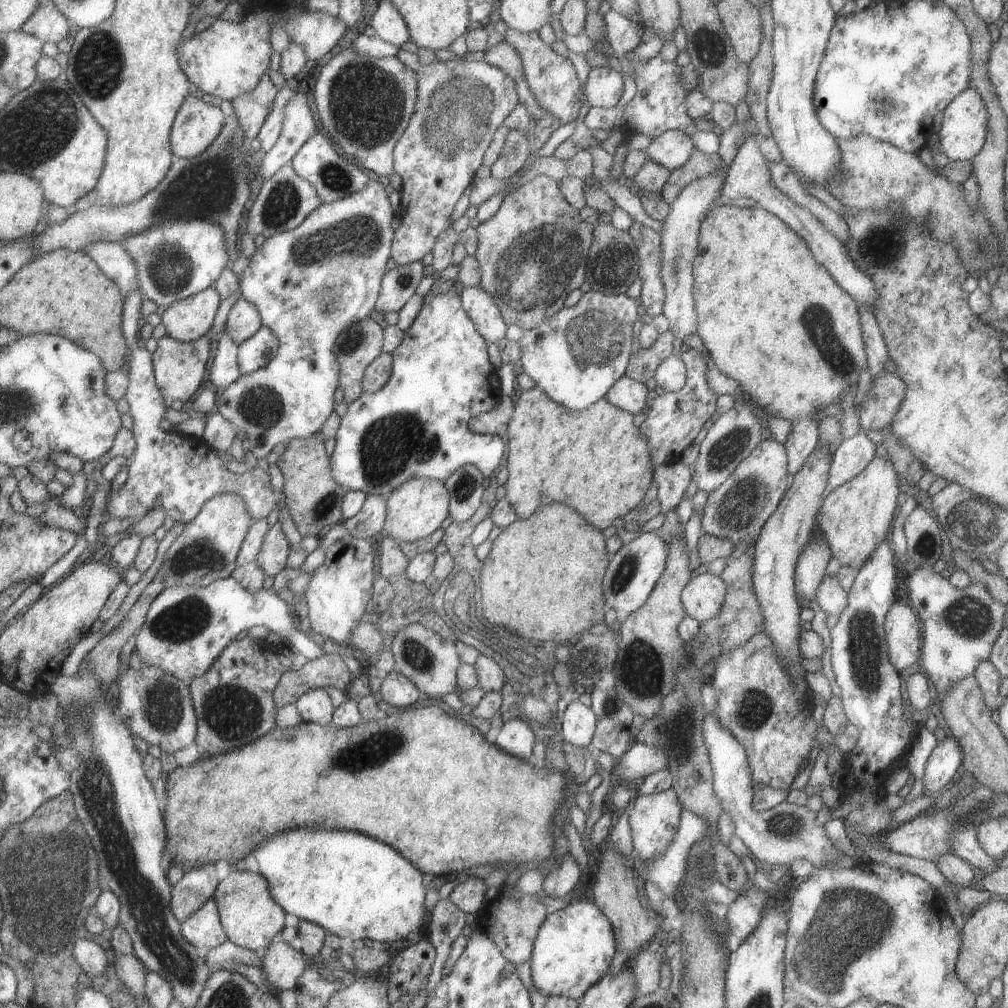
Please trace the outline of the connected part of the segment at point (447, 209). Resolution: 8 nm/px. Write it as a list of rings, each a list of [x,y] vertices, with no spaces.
[[[463,56],[451,61],[436,60],[429,65],[421,65],[418,74],[419,105],[395,152],[396,173],[403,179],[401,225],[396,229],[392,244],[392,258],[397,266],[424,260],[426,254],[435,251],[440,235],[453,225],[452,217],[460,200],[475,184],[476,172],[484,166],[486,152],[490,150],[496,132],[522,104],[516,79],[485,60],[468,62]]]

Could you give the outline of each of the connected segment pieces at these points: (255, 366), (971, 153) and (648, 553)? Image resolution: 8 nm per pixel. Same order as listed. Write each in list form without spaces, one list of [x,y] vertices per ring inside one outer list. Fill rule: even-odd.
[[[264,325],[258,334],[241,344],[239,361],[243,374],[266,368],[278,356],[280,349],[280,337],[275,330]]]
[[[968,87],[956,98],[953,98],[952,102],[943,111],[943,123],[939,131],[943,154],[950,161],[971,161],[982,150],[986,138],[988,138],[989,116],[982,96],[976,92],[976,88]]]
[[[653,530],[641,533],[638,538],[629,544],[623,544],[618,549],[603,578],[603,593],[608,599],[609,606],[616,610],[620,618],[629,613],[635,613],[641,606],[644,606],[664,572],[666,558],[668,558],[668,542],[664,536],[657,536]]]

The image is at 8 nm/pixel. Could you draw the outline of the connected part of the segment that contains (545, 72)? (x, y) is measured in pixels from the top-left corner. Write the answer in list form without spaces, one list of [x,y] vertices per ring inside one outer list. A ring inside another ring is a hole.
[[[508,29],[506,34],[506,41],[514,45],[516,50],[520,51],[524,59],[524,66],[529,83],[538,98],[538,102],[552,112],[556,118],[560,118],[561,122],[570,124],[574,120],[578,120],[580,116],[580,107],[583,102],[582,88],[580,86],[580,76],[578,70],[574,66],[574,62],[568,57],[560,55],[544,38],[540,32],[525,33],[521,30]]]

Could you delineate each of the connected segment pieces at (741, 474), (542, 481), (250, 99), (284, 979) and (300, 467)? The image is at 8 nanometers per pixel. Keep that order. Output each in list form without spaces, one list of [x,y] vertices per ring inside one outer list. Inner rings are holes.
[[[772,438],[762,439],[748,458],[744,458],[734,472],[716,490],[709,493],[702,512],[702,531],[716,538],[728,539],[735,545],[743,542],[750,544],[744,554],[753,557],[755,553],[752,545],[780,504],[789,488],[790,479],[785,444]]]
[[[535,386],[523,391],[517,402],[516,414],[510,422],[509,438],[509,480],[506,483],[508,498],[516,507],[520,519],[534,516],[534,492],[542,494],[542,502],[566,502],[580,510],[592,526],[604,530],[616,518],[625,516],[644,500],[653,480],[655,467],[651,461],[650,443],[640,428],[634,424],[630,412],[614,406],[606,397],[588,406],[588,410],[574,410],[556,402],[542,387]]]
[[[266,73],[254,92],[248,92],[233,101],[235,112],[246,130],[248,140],[252,141],[260,136],[264,124],[274,110],[280,91],[272,76]]]
[[[284,937],[272,944],[264,958],[268,980],[281,991],[298,988],[298,980],[308,968],[309,958],[305,951],[296,950]]]
[[[320,431],[310,438],[297,438],[288,444],[286,452],[278,460],[279,468],[285,477],[284,493],[287,497],[287,508],[300,532],[304,536],[314,536],[318,539],[330,529],[346,520],[344,514],[344,500],[348,489],[342,486],[333,473],[333,455],[328,454],[326,450],[326,434]]]

